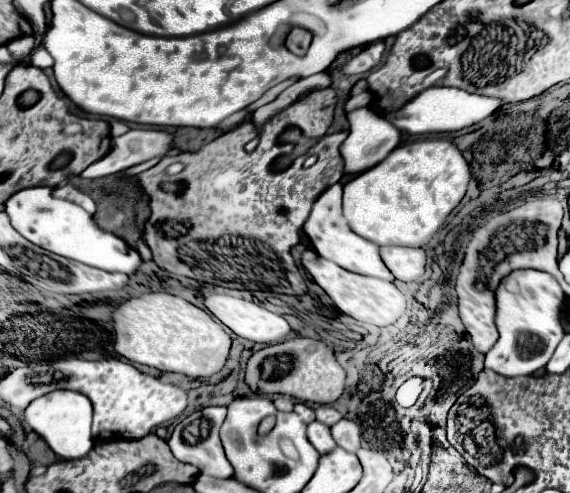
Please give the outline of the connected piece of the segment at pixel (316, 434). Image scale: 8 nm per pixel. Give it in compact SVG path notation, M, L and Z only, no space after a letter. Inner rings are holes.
M312 421L308 425L308 441L316 447L318 453L330 453L336 447L336 441L330 435L330 427L326 427L320 421Z

